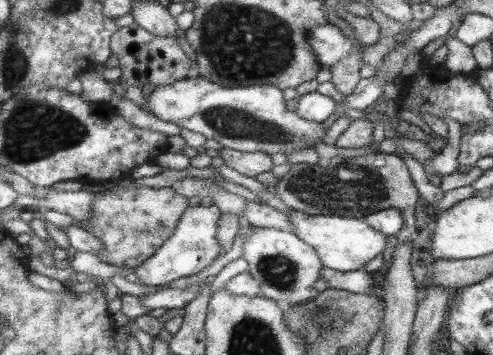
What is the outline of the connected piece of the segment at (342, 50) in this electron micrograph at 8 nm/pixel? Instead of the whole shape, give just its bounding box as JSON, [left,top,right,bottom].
[308,24,364,66]

